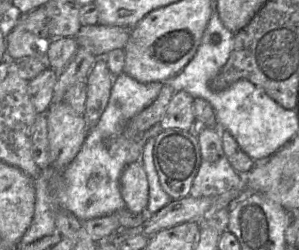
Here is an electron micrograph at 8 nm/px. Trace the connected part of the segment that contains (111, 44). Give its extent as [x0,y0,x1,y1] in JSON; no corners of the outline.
[74,25,131,58]

